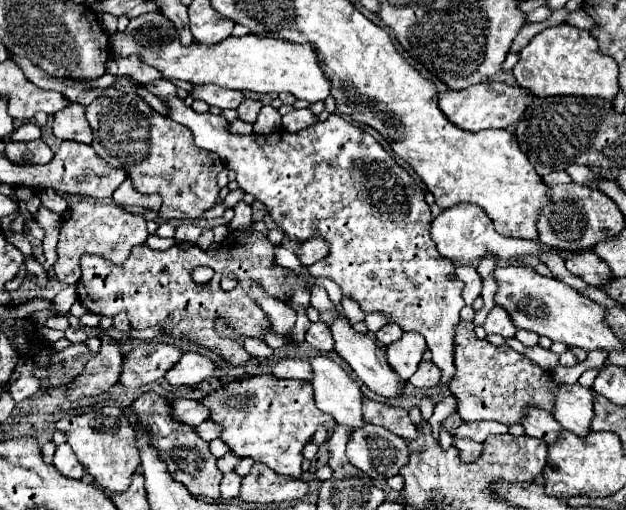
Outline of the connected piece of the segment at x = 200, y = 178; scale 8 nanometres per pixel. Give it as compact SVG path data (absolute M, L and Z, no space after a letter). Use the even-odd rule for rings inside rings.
M118 76L112 88L118 92L116 98L100 96L86 106L86 120L92 126L92 148L114 168L128 172L134 188L142 194L160 194L162 208L160 218L182 218L194 220L216 204L218 184L216 174L224 168L218 154L202 150L194 144L186 126L158 114L138 94L140 84L130 76Z

